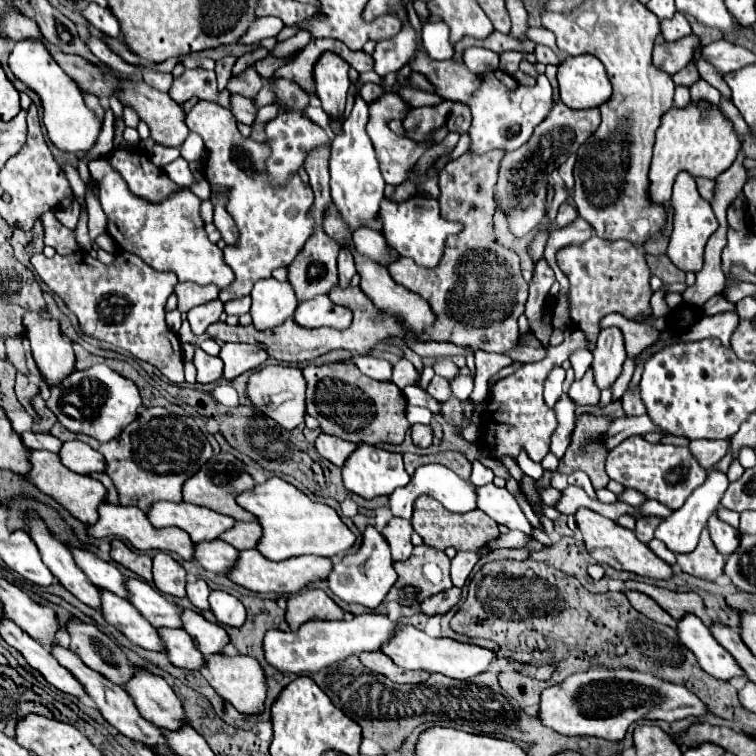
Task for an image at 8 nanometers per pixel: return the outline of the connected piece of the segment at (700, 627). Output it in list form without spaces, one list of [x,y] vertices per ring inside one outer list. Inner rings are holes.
[[[691,613],[683,615],[677,621],[677,635],[679,635],[681,645],[685,645],[689,651],[693,651],[701,669],[707,671],[709,675],[713,675],[717,679],[731,679],[731,677],[743,675],[737,661],[729,655],[729,651],[725,651],[713,639],[711,631],[699,617],[695,617]]]

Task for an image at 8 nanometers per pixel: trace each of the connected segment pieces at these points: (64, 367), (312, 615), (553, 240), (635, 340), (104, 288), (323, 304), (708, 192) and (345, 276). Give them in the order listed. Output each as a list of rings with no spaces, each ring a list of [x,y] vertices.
[[[29,313],[25,317],[25,327],[41,377],[49,387],[59,385],[75,371],[75,353],[71,343],[61,337],[57,321],[39,313]]]
[[[305,589],[287,599],[287,623],[291,629],[309,619],[345,619],[345,611],[321,589]]]
[[[577,217],[569,227],[563,227],[563,229],[557,229],[549,235],[547,239],[547,247],[545,247],[545,259],[547,263],[551,265],[551,269],[555,271],[555,275],[559,275],[561,271],[557,269],[557,261],[555,261],[555,253],[561,249],[561,247],[567,247],[567,245],[583,245],[589,237],[593,235],[593,227]]]
[[[611,313],[611,315],[605,315],[605,317],[601,319],[601,327],[611,327],[611,325],[621,327],[621,331],[623,331],[623,335],[625,335],[625,347],[627,347],[627,353],[629,353],[631,357],[637,357],[637,355],[639,355],[645,347],[649,347],[649,345],[657,339],[657,335],[659,335],[659,331],[653,329],[651,325],[635,323],[635,321],[627,319],[627,317],[619,315],[619,313]]]
[[[119,251],[117,265],[93,267],[85,263],[85,253],[53,255],[47,259],[43,253],[31,257],[31,265],[47,287],[57,293],[71,313],[77,315],[79,327],[85,335],[113,343],[137,359],[155,365],[169,381],[183,381],[183,355],[179,335],[165,323],[165,301],[177,285],[177,277],[153,271],[143,259],[127,251]]]
[[[317,295],[315,299],[299,303],[293,319],[309,329],[315,327],[347,329],[353,321],[353,313],[343,305],[335,305],[327,295]]]
[[[697,177],[697,179],[695,179],[695,183],[697,183],[697,189],[699,189],[701,197],[703,197],[703,199],[707,199],[707,201],[713,201],[717,181],[715,181],[715,179],[705,179],[705,177]]]
[[[341,247],[337,267],[339,267],[339,283],[349,285],[351,277],[355,275],[355,259],[353,259],[353,253],[349,251],[349,247]]]

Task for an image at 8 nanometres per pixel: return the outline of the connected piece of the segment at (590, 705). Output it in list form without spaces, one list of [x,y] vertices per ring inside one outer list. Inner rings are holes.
[[[597,665],[567,677],[563,683],[547,687],[541,693],[541,707],[537,717],[541,725],[561,735],[621,741],[627,727],[639,719],[661,719],[673,723],[685,717],[703,717],[707,713],[707,705],[681,685],[631,669],[607,669]]]

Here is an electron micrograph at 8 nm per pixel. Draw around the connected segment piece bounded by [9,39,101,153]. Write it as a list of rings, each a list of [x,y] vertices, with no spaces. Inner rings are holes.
[[[23,39],[17,41],[11,57],[9,57],[9,67],[11,71],[33,89],[43,103],[43,125],[47,129],[49,139],[63,149],[65,153],[79,153],[91,149],[95,143],[99,131],[101,131],[101,119],[95,117],[95,113],[85,105],[77,85],[69,75],[57,65],[49,49],[41,39]]]

